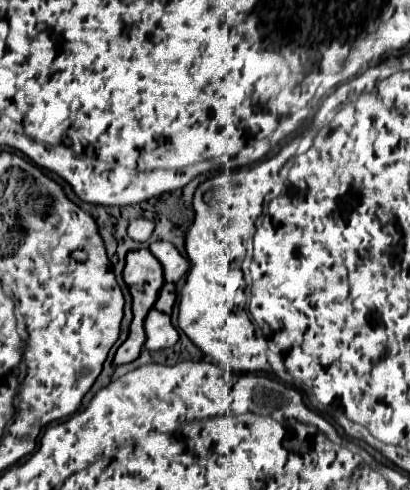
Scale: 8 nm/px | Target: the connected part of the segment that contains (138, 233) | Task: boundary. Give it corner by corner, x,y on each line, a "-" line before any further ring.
135,219
135,221
129,223
127,233
129,233
129,237
135,239
135,241
147,241
147,239
151,237
153,229
155,229
153,221
149,221
149,219

